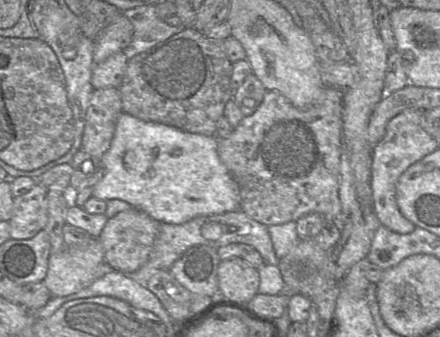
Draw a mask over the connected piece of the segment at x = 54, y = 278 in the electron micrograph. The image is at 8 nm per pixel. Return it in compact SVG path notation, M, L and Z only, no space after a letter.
M97 238L82 246L65 247L50 255L48 272L43 280L52 298L77 293L90 286L94 281L113 270L105 261L104 249Z

